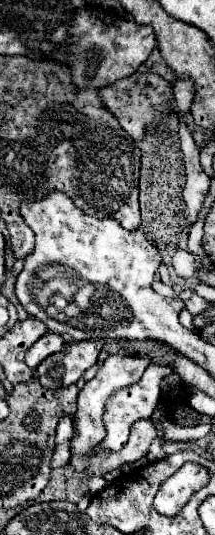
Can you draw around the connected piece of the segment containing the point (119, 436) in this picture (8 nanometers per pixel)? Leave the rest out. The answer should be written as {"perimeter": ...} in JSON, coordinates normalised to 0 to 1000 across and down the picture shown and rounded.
{"perimeter":[[[693,682],[693,690],[665,697],[656,712],[637,712],[628,720],[609,720],[600,727],[544,731],[507,753],[498,753],[498,772],[488,772],[488,798],[498,798],[498,817],[479,821],[479,828],[460,832],[460,843],[563,843],[600,821],[600,802],[637,783],[684,783],[702,779],[712,764],[740,757],[749,746],[749,731],[740,731],[740,716],[767,701],[795,697],[786,682]]]}

